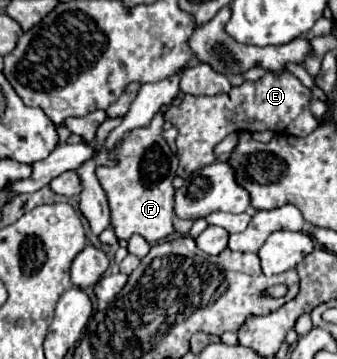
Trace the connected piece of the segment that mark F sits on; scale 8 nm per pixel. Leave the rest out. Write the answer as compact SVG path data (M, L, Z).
M162 113L154 115L152 123L144 129L130 131L114 151L114 165L96 167L96 177L106 191L112 229L118 239L130 239L134 233L142 235L148 243L156 243L174 233L172 211L174 211L174 187L172 181L178 169L178 157L172 153L162 137Z

